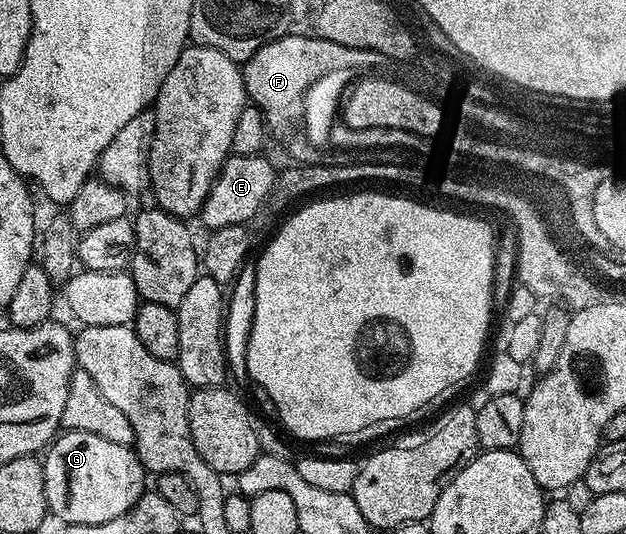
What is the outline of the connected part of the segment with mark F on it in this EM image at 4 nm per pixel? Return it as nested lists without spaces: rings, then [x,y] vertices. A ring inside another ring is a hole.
[[[285,33],[262,45],[243,64],[244,93],[247,102],[262,113],[268,134],[276,143],[283,140],[289,151],[304,164],[323,164],[325,152],[314,146],[304,128],[304,102],[307,90],[316,81],[336,69],[363,69],[380,67],[386,59],[382,53],[370,49],[354,49],[338,45],[338,41],[326,41],[315,33],[292,35]]]

